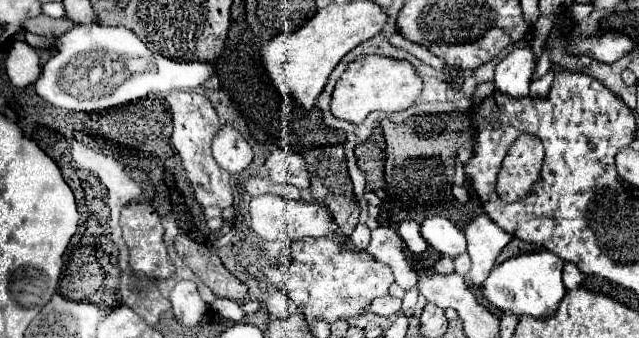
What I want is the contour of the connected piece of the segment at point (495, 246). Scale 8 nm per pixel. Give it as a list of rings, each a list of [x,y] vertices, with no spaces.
[[[485,213],[475,217],[471,225],[465,229],[467,237],[467,253],[471,257],[471,269],[465,275],[467,287],[481,287],[483,279],[487,279],[495,259],[503,251],[503,247],[511,241],[511,235],[497,227]]]

